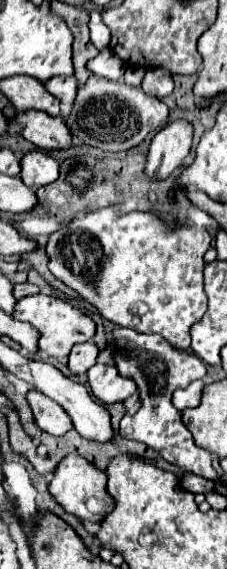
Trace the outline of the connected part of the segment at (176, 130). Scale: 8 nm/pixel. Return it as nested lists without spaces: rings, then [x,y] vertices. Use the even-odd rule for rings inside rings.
[[[176,119],[164,125],[152,139],[146,161],[150,179],[166,179],[188,157],[192,147],[194,127],[186,119]]]

